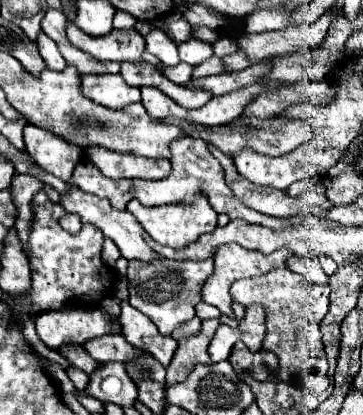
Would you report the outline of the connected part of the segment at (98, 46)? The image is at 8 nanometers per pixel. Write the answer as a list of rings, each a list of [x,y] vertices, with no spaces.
[[[67,23],[67,39],[79,47],[81,51],[101,59],[101,61],[131,61],[131,63],[137,63],[141,61],[141,53],[145,51],[145,37],[141,37],[139,31],[135,29],[113,29],[109,35],[101,35],[101,37],[91,37],[91,35],[85,35],[75,23]]]

